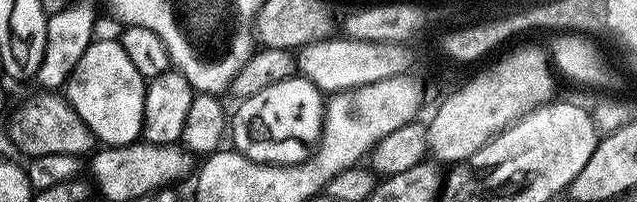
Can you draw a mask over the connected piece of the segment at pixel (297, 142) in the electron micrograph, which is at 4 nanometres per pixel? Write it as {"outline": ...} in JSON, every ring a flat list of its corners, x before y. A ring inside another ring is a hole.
{"outline":[[285,78,251,98,241,99,237,105,238,111,232,114,232,146,237,153,253,162,267,162,269,166,293,165,309,157,306,142,315,143,322,130,324,94,308,79]]}

